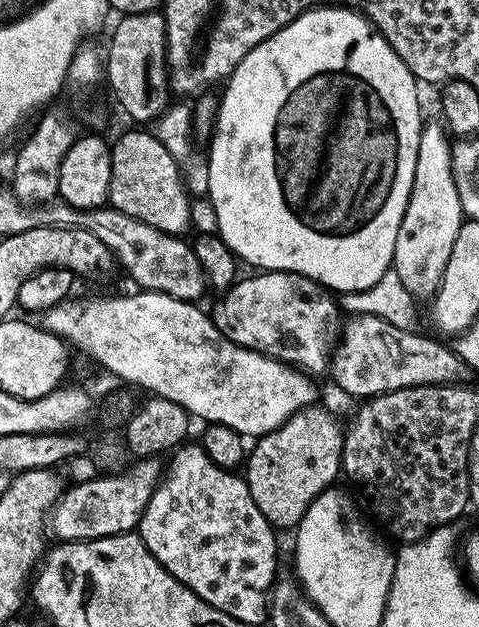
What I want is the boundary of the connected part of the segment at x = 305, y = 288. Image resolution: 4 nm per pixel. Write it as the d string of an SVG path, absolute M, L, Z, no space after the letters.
M288 270L253 274L256 274L253 278L241 277L217 297L220 299L210 309L210 317L218 332L242 348L294 366L309 375L317 376L323 370L325 373L330 366L334 332L342 326L342 310L337 299L304 274L292 274Z

